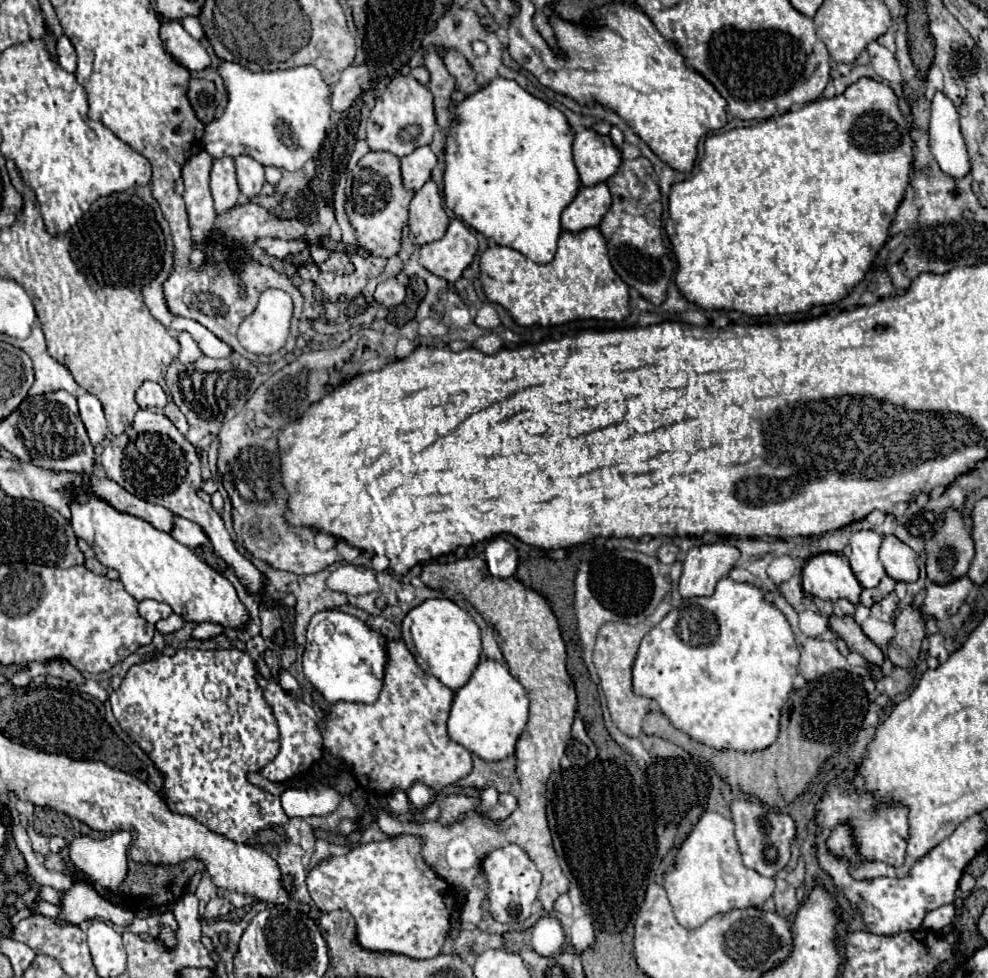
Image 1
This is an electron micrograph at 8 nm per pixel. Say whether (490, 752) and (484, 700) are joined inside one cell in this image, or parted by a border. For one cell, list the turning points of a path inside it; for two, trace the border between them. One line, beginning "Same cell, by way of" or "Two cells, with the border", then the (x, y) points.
Same cell, by way of (487, 714)

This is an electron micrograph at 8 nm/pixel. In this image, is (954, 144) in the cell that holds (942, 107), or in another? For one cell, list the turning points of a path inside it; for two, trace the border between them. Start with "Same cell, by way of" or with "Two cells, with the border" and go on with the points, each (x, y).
Same cell, by way of (945, 126)

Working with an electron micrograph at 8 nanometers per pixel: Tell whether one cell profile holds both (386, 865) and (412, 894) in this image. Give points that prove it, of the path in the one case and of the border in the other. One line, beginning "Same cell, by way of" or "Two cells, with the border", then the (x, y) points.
Same cell, by way of (410, 875)

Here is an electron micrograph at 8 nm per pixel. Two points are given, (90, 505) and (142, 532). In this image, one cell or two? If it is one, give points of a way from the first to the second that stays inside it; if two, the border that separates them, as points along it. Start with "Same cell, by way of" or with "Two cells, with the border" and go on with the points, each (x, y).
Same cell, by way of (101, 510)

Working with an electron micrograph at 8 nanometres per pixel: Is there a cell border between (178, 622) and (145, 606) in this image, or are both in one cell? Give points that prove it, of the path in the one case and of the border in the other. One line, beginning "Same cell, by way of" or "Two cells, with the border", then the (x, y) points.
Two cells, with the border (155, 625), (157, 624), (157, 622), (159, 622), (159, 620), (164, 620), (165, 618), (172, 616), (174, 613)

